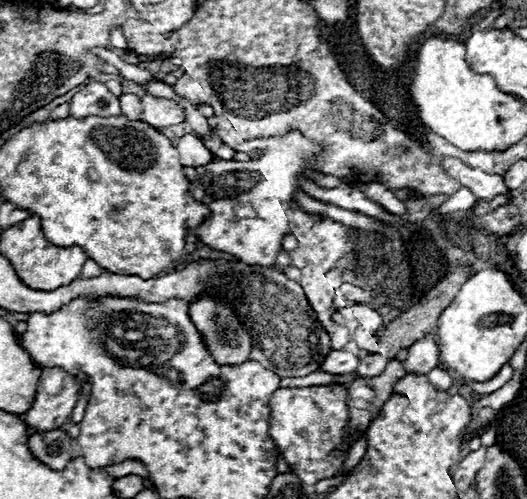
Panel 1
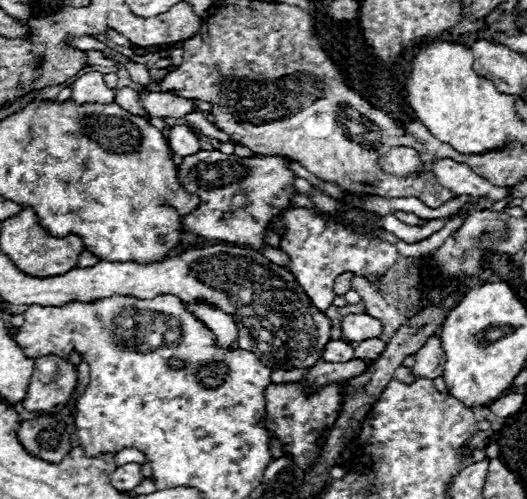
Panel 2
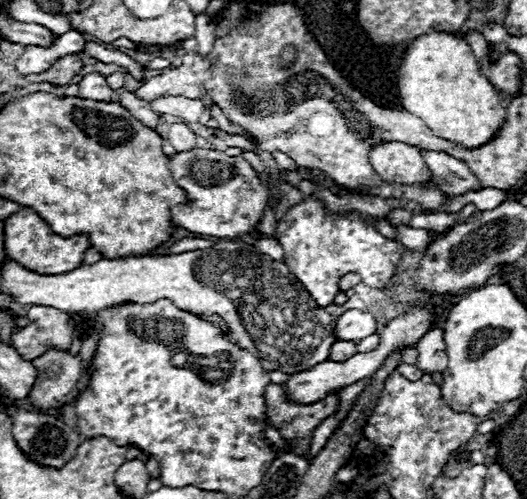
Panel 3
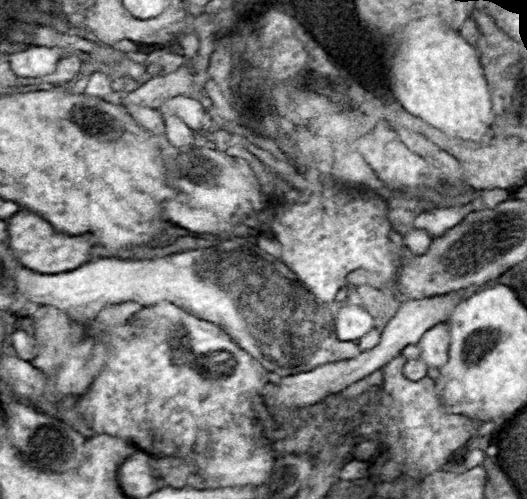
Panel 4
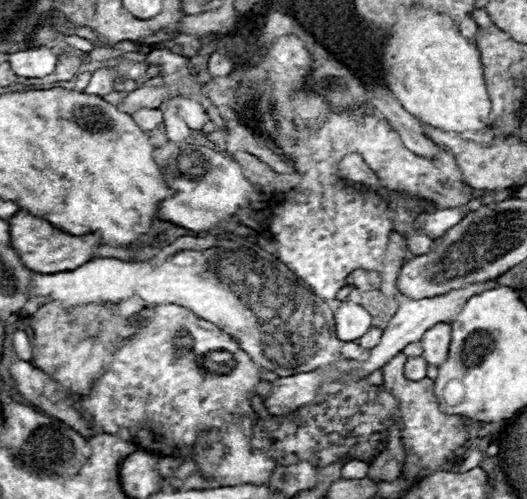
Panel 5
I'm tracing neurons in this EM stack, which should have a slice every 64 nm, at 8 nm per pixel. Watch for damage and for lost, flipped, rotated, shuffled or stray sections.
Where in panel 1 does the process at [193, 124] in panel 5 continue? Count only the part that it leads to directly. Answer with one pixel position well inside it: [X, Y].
[160, 112]

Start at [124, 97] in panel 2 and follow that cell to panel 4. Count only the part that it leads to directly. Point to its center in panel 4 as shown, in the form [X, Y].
[147, 118]

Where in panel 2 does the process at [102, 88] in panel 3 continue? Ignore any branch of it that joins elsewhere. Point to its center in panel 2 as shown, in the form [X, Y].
[90, 89]

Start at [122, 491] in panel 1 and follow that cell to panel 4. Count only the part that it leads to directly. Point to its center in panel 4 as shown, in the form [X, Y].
[135, 480]

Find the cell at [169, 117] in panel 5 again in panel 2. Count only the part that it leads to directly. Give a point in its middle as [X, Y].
[183, 142]

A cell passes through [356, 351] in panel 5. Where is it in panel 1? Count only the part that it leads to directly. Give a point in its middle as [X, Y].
[337, 362]

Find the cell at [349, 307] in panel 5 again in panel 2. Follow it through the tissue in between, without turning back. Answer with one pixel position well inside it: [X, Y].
[356, 327]

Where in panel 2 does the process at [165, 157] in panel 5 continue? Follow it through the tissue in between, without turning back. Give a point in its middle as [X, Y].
[266, 179]

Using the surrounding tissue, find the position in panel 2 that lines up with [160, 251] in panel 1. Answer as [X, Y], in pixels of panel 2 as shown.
[154, 242]

